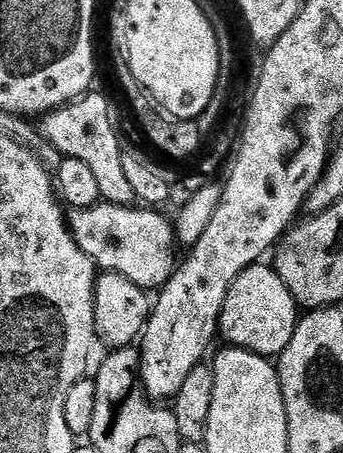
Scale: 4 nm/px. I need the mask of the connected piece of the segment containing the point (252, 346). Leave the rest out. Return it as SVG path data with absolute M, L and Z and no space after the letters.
M272 264L248 265L227 291L227 299L221 312L219 337L222 342L225 340L226 346L276 359L281 356L287 343L291 343L291 335L295 335L298 320L297 301L291 291L287 291L287 283L279 279Z

